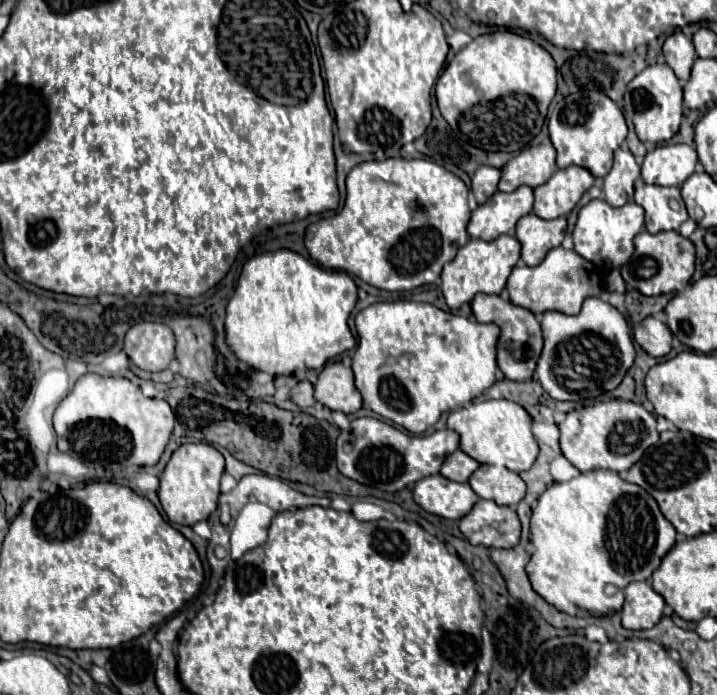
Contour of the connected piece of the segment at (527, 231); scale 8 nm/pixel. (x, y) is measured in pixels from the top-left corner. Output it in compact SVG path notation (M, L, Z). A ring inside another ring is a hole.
M527 214L517 222L517 240L521 242L521 260L527 266L537 266L549 250L561 246L567 232L567 220L543 220Z

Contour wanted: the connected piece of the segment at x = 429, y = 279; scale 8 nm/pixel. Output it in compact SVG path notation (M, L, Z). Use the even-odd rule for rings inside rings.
M387 158L383 162L361 162L349 172L347 188L349 194L343 210L331 218L309 224L305 230L305 246L309 256L323 268L343 270L379 290L413 290L423 284L433 284L441 276L445 262L451 262L457 250L469 242L469 188L453 172L431 160ZM351 188L357 190L355 202Z

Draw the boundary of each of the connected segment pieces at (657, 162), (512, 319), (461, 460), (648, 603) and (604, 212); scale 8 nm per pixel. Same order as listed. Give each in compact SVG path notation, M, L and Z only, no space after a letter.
M665 144L649 152L641 164L641 176L647 184L659 186L681 186L697 164L697 152L687 144Z
M477 294L471 302L473 314L479 322L493 322L501 328L499 344L497 344L497 364L505 378L509 380L529 380L535 372L541 348L543 348L543 336L541 336L541 326L535 320L533 312L511 304L509 300L503 300L501 296L493 294Z
M457 450L453 454L449 454L443 462L443 468L441 468L441 474L449 480L455 480L455 482L469 482L471 474L479 468L479 462L473 460L469 454Z
M631 582L625 586L623 626L629 630L653 628L665 608L665 600L651 588L651 582Z
M591 200L577 214L577 222L571 232L573 250L603 270L621 268L633 254L633 238L643 230L643 218L645 212L635 202L627 202L621 208L613 208L605 200Z

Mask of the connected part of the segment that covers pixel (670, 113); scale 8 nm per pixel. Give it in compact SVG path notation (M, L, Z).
M667 64L647 66L641 74L637 74L629 82L623 98L623 112L631 114L635 132L641 142L651 142L651 144L669 142L679 132L683 118L683 88L675 72Z

